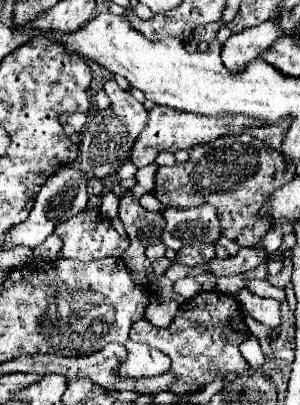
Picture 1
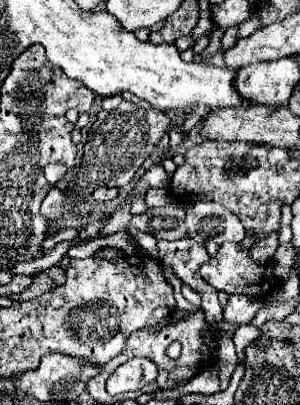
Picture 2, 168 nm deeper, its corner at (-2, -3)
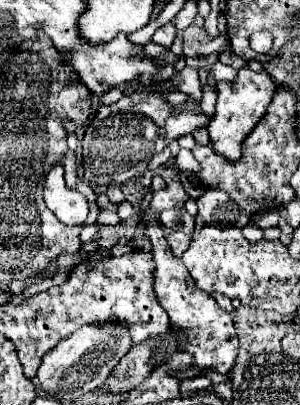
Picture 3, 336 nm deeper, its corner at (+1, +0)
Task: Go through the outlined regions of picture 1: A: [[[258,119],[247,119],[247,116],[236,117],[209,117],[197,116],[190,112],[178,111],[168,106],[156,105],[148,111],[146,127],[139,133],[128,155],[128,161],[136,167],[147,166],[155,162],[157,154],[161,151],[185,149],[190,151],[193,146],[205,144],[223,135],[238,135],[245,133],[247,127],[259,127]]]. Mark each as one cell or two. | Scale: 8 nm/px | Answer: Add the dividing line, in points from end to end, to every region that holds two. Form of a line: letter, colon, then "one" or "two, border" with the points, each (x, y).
A: one

